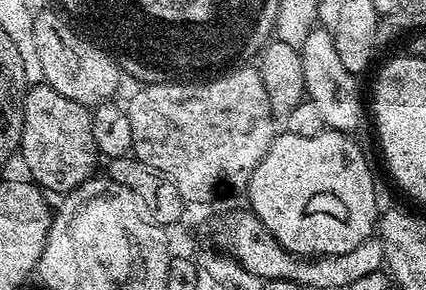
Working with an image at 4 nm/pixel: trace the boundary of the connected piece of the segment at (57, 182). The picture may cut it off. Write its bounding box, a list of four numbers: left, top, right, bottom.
[19,84,99,196]

